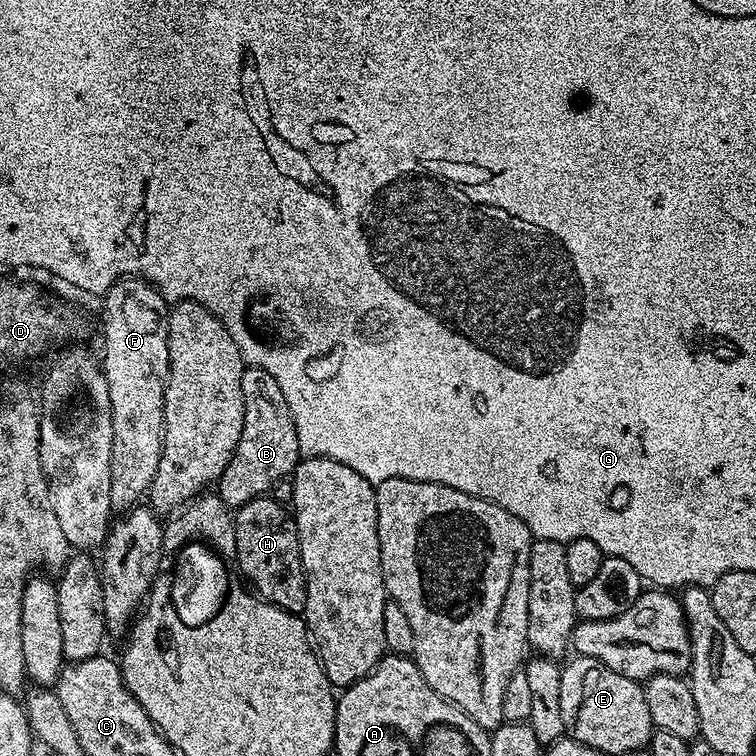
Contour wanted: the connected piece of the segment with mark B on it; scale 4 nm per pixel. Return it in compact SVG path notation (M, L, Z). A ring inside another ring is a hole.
M248 366L242 374L242 394L242 438L238 438L234 458L230 458L230 466L222 470L218 481L219 498L229 510L241 508L246 502L271 493L271 488L283 476L284 479L291 477L302 459L290 404L286 402L278 382L274 382L274 378L259 366Z

